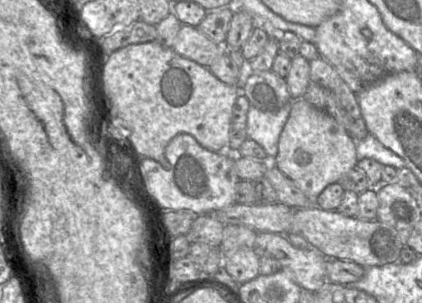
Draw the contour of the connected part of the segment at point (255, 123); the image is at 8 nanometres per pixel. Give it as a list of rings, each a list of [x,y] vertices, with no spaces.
[[[293,99],[275,112],[264,112],[250,105],[247,113],[247,137],[263,147],[268,160],[278,152],[280,134],[292,109]]]

